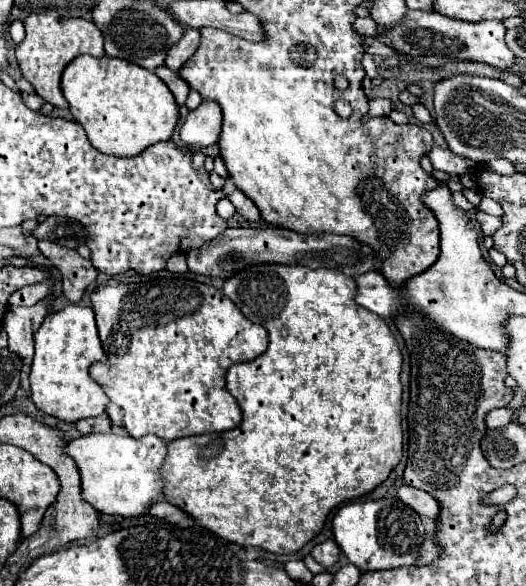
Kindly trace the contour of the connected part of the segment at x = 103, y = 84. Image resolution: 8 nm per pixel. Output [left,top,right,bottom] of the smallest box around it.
[61,56,179,158]

